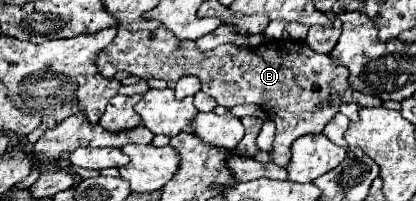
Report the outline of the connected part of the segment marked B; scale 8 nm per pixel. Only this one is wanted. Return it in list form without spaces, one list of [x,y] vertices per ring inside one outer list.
[[[120,27],[114,41],[98,55],[98,71],[102,77],[114,77],[118,71],[128,71],[142,79],[164,79],[164,81],[178,81],[186,73],[192,73],[200,77],[202,91],[214,97],[218,105],[224,105],[228,109],[232,109],[238,103],[260,105],[266,111],[266,115],[270,115],[270,119],[276,123],[276,141],[270,151],[270,161],[276,163],[278,167],[286,167],[290,159],[292,141],[308,133],[322,133],[322,129],[332,121],[332,117],[338,113],[338,107],[342,103],[356,103],[360,107],[380,107],[384,103],[380,97],[350,89],[350,83],[348,83],[350,73],[346,73],[344,65],[334,63],[330,55],[318,55],[306,43],[290,41],[290,39],[264,41],[258,47],[220,45],[212,51],[200,51],[196,47],[196,41],[178,41],[178,37],[174,37],[168,29],[162,29],[162,27],[156,31],[128,31]]]

